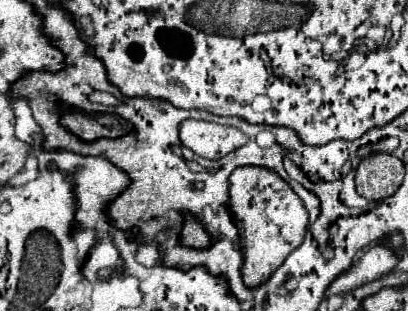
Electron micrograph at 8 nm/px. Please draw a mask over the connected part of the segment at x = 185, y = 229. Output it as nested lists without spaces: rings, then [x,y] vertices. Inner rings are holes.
[[[184,215],[184,225],[180,229],[180,245],[192,249],[208,249],[212,245],[212,237],[204,229],[204,225],[198,223],[198,219]]]

